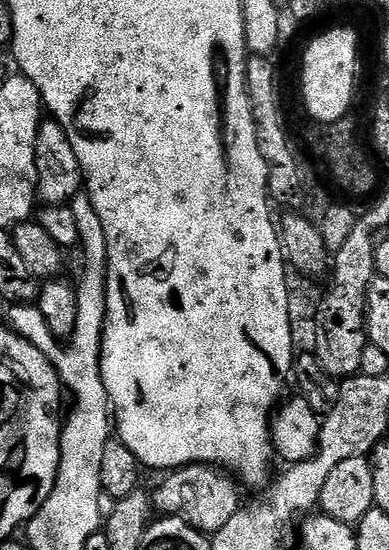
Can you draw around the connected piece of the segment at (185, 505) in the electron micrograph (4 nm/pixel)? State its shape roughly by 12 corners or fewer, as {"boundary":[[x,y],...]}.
{"boundary":[[222,467],[176,468],[153,491],[160,517],[214,534],[241,509]]}

